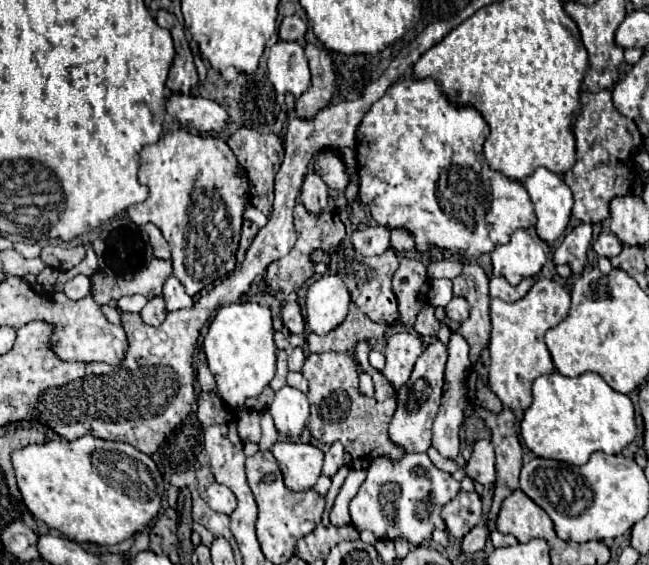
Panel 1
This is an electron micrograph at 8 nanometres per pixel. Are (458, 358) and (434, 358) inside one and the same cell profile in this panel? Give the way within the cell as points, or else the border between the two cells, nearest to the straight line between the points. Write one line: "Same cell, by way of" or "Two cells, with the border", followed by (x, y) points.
Two cells, with the border (432, 438), (432, 425), (434, 424), (435, 418), (437, 417), (443, 395), (444, 373), (446, 370), (446, 363), (448, 360), (446, 347)

